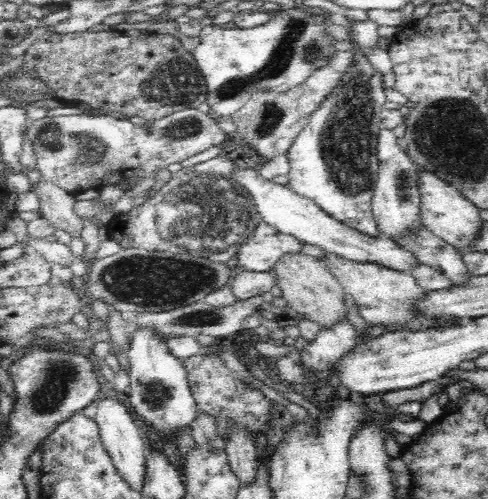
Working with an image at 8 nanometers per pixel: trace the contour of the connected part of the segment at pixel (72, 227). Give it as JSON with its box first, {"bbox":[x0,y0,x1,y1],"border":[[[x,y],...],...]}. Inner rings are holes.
{"bbox":[31,178,84,237],"border":[[[42,178],[32,186],[32,190],[31,196],[40,200],[38,212],[44,219],[55,229],[64,230],[72,237],[81,236],[84,220],[75,215],[75,194]]]}

